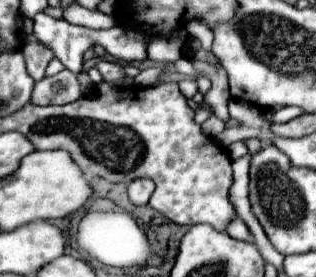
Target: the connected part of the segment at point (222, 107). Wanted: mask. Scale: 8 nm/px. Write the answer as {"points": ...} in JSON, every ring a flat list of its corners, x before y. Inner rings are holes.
{"points":[[193,60,195,68,199,68,201,72,205,72,211,82,213,82,213,88,211,92,205,94,205,100,215,108,215,116,221,118,223,122,229,122,229,112,227,112,227,102,229,102,229,86,227,86,227,74,225,70,215,70,213,66,205,64,205,62,197,62]]}

